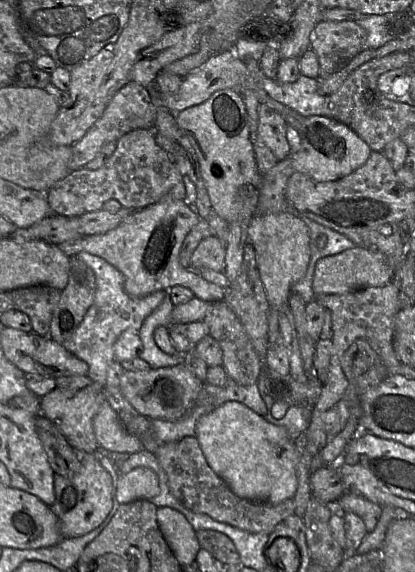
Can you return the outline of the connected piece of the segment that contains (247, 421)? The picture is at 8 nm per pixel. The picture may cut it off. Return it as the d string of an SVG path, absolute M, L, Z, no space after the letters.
M230 401L199 418L195 437L209 467L237 497L271 505L294 497L300 454L284 427L269 423L242 403Z

